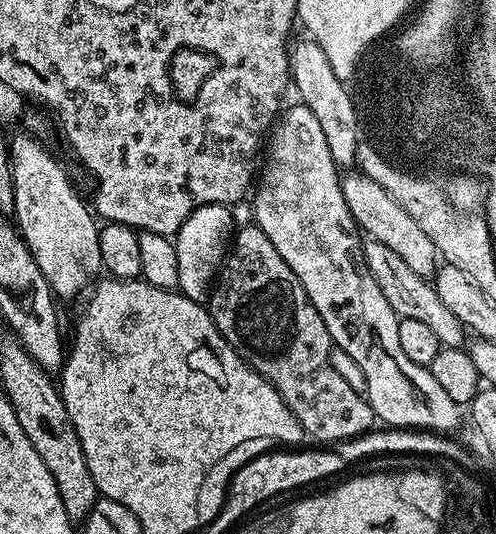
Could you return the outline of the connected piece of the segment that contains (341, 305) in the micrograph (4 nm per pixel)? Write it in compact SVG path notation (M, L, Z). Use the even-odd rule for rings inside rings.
M294 103L276 116L270 130L269 140L265 145L267 162L262 162L261 176L253 193L254 224L269 238L269 243L277 247L277 255L289 263L293 275L305 287L305 295L317 307L325 327L329 331L334 348L345 351L365 375L367 402L371 405L372 414L379 417L384 426L406 427L415 430L431 430L434 433L451 435L459 425L461 405L449 399L444 388L438 383L430 368L413 363L401 347L397 335L400 318L390 307L388 300L381 293L377 280L370 274L369 267L363 259L363 247L360 238L355 238L357 226L345 203L340 166L335 164L325 143L325 134L317 124L313 111L301 103Z

